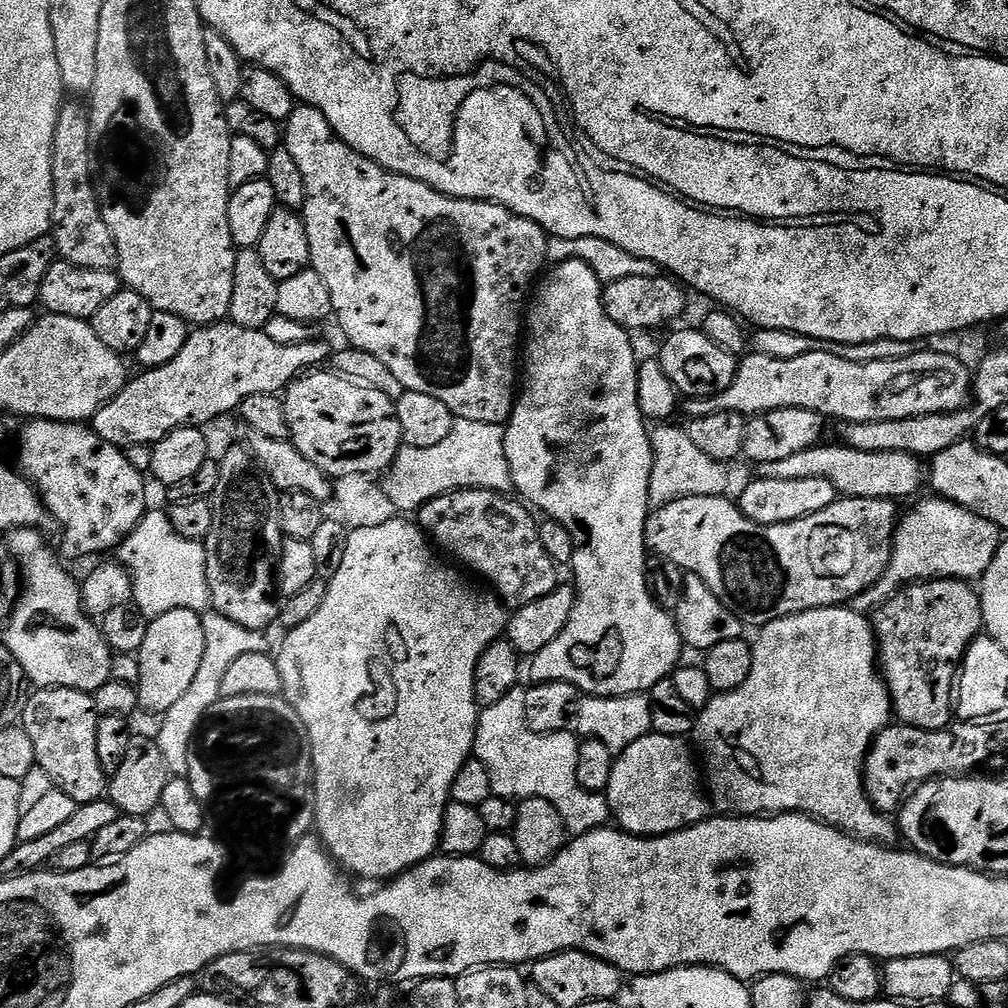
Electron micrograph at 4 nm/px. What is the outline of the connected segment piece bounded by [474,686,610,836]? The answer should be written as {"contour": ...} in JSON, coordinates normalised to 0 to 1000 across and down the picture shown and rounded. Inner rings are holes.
{"contour":[[[513,681],[502,688],[502,692],[494,692],[490,700],[479,703],[472,716],[471,753],[482,760],[486,768],[489,790],[497,790],[503,794],[525,794],[526,792],[542,792],[542,796],[549,798],[558,808],[560,817],[567,829],[576,829],[587,825],[590,821],[600,820],[605,813],[603,791],[598,786],[581,784],[573,776],[573,744],[575,734],[566,725],[559,726],[531,726],[520,711],[521,684]]]}

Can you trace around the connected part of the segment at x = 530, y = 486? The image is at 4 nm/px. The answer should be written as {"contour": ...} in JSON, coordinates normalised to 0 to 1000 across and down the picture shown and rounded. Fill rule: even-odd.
{"contour":[[[560,258],[547,268],[548,271],[545,269],[535,279],[522,306],[522,344],[518,349],[518,384],[512,394],[508,413],[500,425],[500,445],[502,446],[502,458],[506,462],[509,485],[513,489],[516,487],[515,491],[529,505],[537,504],[541,513],[562,521],[569,534],[569,554],[565,561],[565,566],[571,570],[571,575],[569,574],[571,596],[558,629],[554,629],[554,633],[550,633],[550,637],[546,637],[546,641],[538,641],[538,645],[534,645],[532,650],[527,652],[525,659],[528,660],[525,663],[523,660],[522,667],[523,670],[525,667],[529,671],[527,673],[529,676],[538,679],[547,675],[565,677],[576,688],[584,690],[624,690],[630,687],[643,688],[646,688],[647,682],[651,678],[664,674],[671,666],[676,658],[677,636],[675,627],[671,624],[671,616],[665,610],[664,604],[656,603],[641,581],[639,563],[643,552],[641,551],[639,527],[645,511],[643,487],[645,486],[645,470],[647,469],[647,435],[644,422],[633,403],[633,375],[631,374],[633,352],[631,353],[630,347],[627,346],[626,335],[628,336],[628,334],[625,332],[624,326],[613,323],[601,312],[597,280],[591,275],[584,262],[577,258]]]}

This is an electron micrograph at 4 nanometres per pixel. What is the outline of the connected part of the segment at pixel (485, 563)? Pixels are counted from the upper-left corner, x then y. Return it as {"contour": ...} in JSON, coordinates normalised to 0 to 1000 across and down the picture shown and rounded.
{"contour":[[[456,484],[420,500],[415,505],[415,519],[434,545],[441,544],[450,555],[473,567],[484,578],[481,580],[511,605],[526,601],[526,597],[552,583],[554,562],[538,543],[533,513],[528,513],[529,509],[515,495],[508,494],[482,484]]]}

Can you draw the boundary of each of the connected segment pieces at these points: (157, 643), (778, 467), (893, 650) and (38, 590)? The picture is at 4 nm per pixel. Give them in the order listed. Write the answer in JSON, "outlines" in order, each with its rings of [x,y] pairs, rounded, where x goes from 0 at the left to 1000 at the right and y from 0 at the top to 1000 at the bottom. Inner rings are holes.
{"outlines":[[[[169,605],[154,612],[147,620],[145,637],[139,646],[139,702],[144,707],[162,708],[169,704],[181,688],[185,688],[195,670],[203,646],[203,630],[200,625],[199,608],[188,605]]],[[[814,438],[808,444],[801,444],[792,450],[784,450],[784,454],[776,454],[767,460],[757,461],[756,468],[759,473],[767,476],[795,476],[796,474],[815,474],[821,476],[830,489],[837,494],[848,494],[850,496],[884,496],[890,497],[895,492],[905,492],[913,484],[913,479],[918,479],[919,472],[913,469],[914,453],[904,452],[902,448],[852,448],[842,444],[836,438],[820,440]]],[[[934,573],[905,577],[878,603],[867,610],[867,626],[871,636],[871,662],[885,689],[888,709],[905,722],[935,724],[946,714],[946,684],[950,668],[964,636],[973,630],[976,610],[972,588],[961,576]]],[[[35,523],[11,525],[11,527],[7,529],[6,539],[8,544],[13,548],[17,559],[22,564],[23,583],[13,602],[11,611],[9,611],[6,616],[6,622],[8,622],[8,624],[5,625],[4,631],[2,631],[2,638],[5,639],[5,641],[7,641],[7,643],[10,645],[10,649],[13,651],[13,653],[15,653],[16,656],[20,658],[25,672],[27,672],[31,678],[32,675],[34,678],[36,678],[35,682],[37,684],[72,683],[78,687],[94,688],[98,683],[105,681],[107,676],[111,674],[111,670],[109,669],[109,657],[111,656],[113,648],[111,644],[108,643],[105,633],[100,629],[98,618],[96,618],[92,612],[88,611],[87,608],[83,606],[83,599],[81,596],[79,596],[79,579],[77,578],[77,575],[74,575],[74,573],[71,572],[62,561],[60,561],[61,553],[59,551],[56,553],[55,550],[52,549],[50,545],[48,545],[48,540],[46,537],[44,537],[43,530],[40,529],[40,526],[37,526]]]]}

